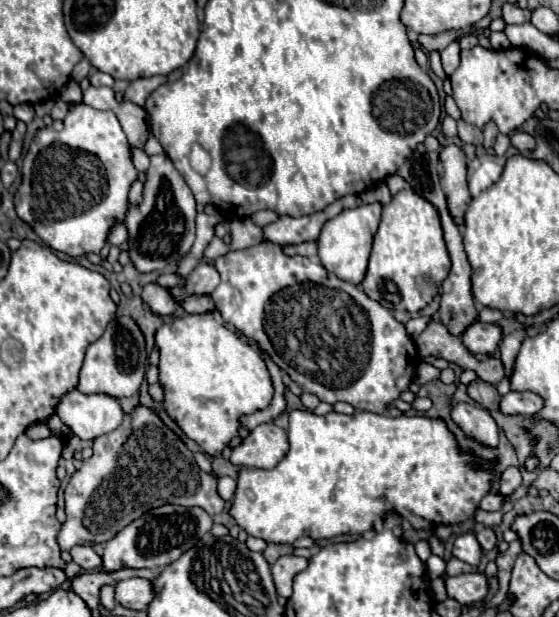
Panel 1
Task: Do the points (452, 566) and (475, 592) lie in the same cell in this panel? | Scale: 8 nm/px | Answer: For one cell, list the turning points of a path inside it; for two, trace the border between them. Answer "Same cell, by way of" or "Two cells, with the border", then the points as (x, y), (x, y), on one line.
Two cells, with the border (446, 576), (459, 576), (460, 574), (470, 573), (476, 570)

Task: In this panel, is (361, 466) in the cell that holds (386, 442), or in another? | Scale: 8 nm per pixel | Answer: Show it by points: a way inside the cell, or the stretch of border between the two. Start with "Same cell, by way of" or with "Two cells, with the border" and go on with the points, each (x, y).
Same cell, by way of (375, 456)

